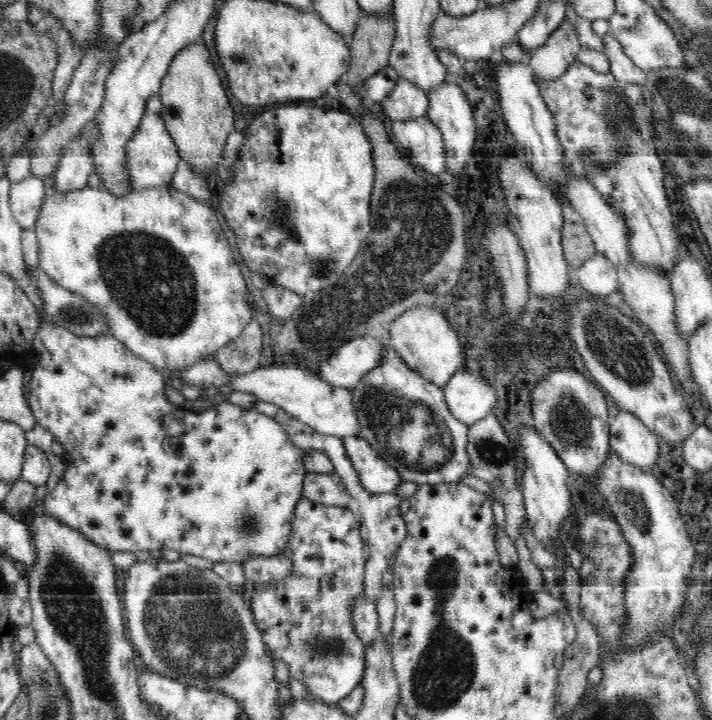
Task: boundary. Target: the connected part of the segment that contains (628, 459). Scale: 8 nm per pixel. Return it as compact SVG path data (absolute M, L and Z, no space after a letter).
M620 409L609 424L611 449L624 462L649 470L658 460L659 438L635 413Z

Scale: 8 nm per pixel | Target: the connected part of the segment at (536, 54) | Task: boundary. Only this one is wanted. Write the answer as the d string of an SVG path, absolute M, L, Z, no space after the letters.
M565 20L546 43L531 52L526 64L536 80L550 81L576 62L581 47L575 26Z

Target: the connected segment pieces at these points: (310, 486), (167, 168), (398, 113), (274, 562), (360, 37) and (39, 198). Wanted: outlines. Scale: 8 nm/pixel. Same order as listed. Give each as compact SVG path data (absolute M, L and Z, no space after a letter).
M336 472L330 475L307 473L303 497L316 505L344 508L348 511L355 511L357 505L356 501L348 495L344 481Z
M148 113L143 117L142 127L127 144L127 152L130 153L131 184L136 191L171 184L178 162L181 161L178 145L168 133L164 119L154 113Z
M401 79L381 104L392 121L407 121L426 116L429 98L426 91Z
M287 556L283 558L250 558L242 564L244 576L252 585L262 586L270 582L284 580L292 574L292 563Z
M362 12L362 18L356 32L351 37L348 45L351 47L351 61L348 64L346 83L354 92L356 92L367 78L371 78L374 74L382 71L389 66L389 56L396 37L396 26L394 15L387 19L386 16L376 17L370 16L366 12Z
M30 175L12 185L9 201L20 227L26 230L35 228L45 194L44 183L37 176Z

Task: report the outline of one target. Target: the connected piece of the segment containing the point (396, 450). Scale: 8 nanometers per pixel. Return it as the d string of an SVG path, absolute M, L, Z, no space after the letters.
M383 346L383 349L381 350L381 359L378 361L377 367L373 368L370 372L365 373L365 375L357 381L357 385L353 388L353 410L355 411L359 422L359 436L365 438L370 443L370 446L372 446L372 450L376 451L392 469L397 471L402 482L413 482L419 486L441 483L456 484L460 483L463 478L470 474L470 461L469 456L467 455L469 426L461 423L449 411L447 402L445 401L443 387L432 383L432 381L429 381L427 377L420 375L416 369L408 367L408 365L404 363L404 359L402 359L402 357L400 357L400 355L391 346Z

